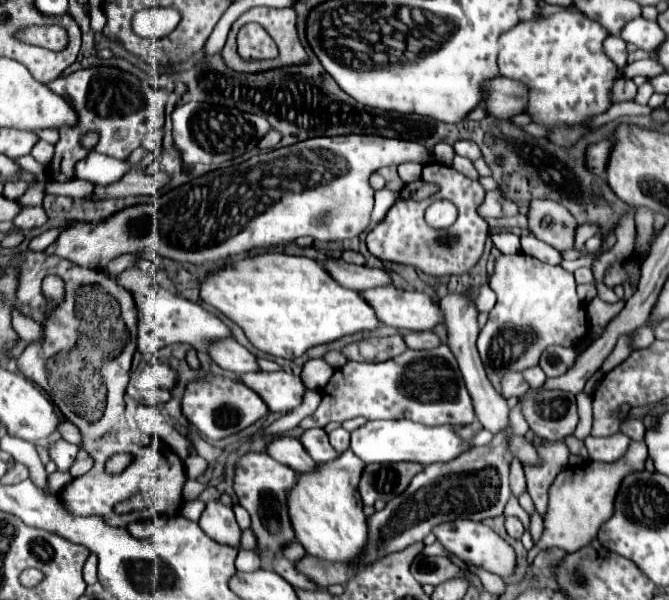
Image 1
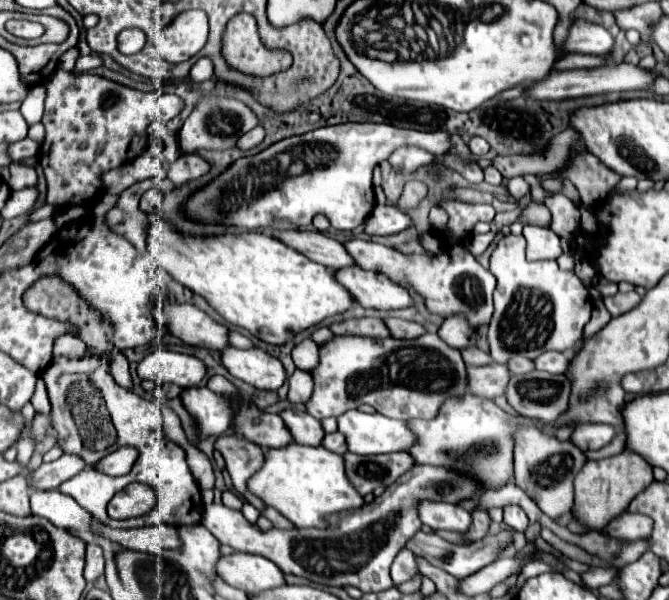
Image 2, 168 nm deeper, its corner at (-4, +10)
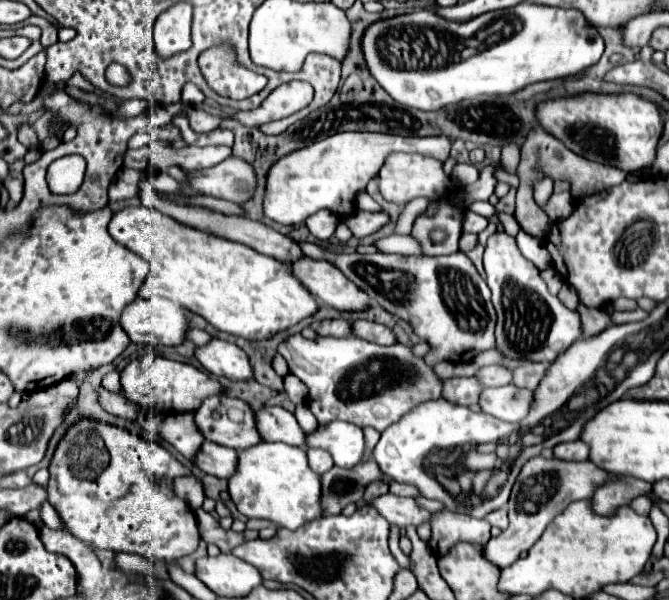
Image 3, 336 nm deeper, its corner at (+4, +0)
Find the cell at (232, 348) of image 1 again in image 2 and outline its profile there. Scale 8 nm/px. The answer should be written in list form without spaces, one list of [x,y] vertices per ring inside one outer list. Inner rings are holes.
[[[180,302],[172,308],[156,308],[154,318],[168,324],[168,332],[178,336],[190,346],[200,346],[208,350],[226,350],[230,346],[228,334],[230,328],[214,322],[208,314],[198,310],[192,304]]]

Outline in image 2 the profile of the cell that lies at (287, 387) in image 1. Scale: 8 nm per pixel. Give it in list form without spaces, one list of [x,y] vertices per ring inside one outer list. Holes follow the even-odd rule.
[[[228,348],[228,352],[222,352],[222,364],[228,368],[232,376],[260,390],[276,392],[278,388],[288,384],[290,378],[282,362],[260,348],[252,350]]]

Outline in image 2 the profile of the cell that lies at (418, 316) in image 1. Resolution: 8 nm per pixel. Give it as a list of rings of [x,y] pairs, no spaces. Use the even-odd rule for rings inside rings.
[[[344,268],[344,272],[336,272],[340,284],[344,284],[364,308],[374,310],[400,310],[410,308],[414,304],[410,292],[388,280],[386,274],[362,270],[362,268]]]

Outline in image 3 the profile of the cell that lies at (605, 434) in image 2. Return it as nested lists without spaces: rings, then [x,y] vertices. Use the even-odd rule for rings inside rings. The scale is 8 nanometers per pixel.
[[[582,440],[564,442],[554,448],[554,456],[560,460],[578,460],[578,462],[588,460],[588,452],[590,452],[590,448]]]

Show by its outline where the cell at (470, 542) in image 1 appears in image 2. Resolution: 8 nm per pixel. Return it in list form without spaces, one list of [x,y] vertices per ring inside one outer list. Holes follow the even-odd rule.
[[[420,504],[420,518],[422,524],[428,524],[434,530],[454,530],[466,534],[472,526],[472,514],[466,512],[462,506],[452,504]]]

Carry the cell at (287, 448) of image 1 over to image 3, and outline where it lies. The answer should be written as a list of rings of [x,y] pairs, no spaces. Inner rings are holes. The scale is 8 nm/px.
[[[212,396],[206,398],[202,402],[202,406],[194,412],[194,422],[198,426],[198,430],[202,432],[202,436],[210,442],[216,442],[220,446],[228,446],[234,450],[244,450],[250,448],[254,444],[260,444],[260,434],[256,432],[256,424],[254,424],[254,412],[252,408],[242,402],[240,398],[230,398],[230,396]]]

